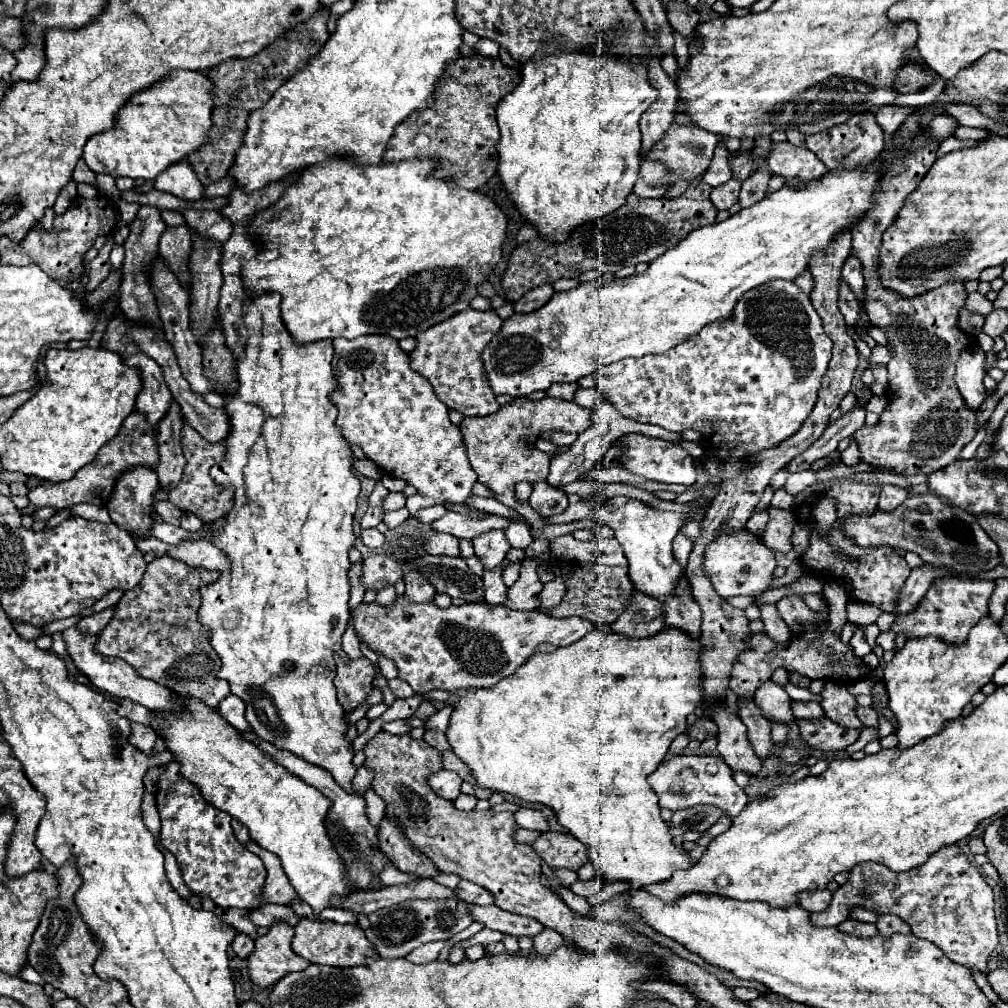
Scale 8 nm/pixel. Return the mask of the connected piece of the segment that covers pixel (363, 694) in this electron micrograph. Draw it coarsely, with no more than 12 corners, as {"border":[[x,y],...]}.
{"border":[[336,655],[334,685],[352,711],[372,691],[374,669],[366,657],[344,665]]}

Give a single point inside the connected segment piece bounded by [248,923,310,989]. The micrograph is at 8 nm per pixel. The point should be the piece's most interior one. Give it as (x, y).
(273, 958)

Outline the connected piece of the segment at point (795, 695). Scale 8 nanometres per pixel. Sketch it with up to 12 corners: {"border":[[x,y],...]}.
{"border":[[784,685],[784,691],[794,701],[818,701],[820,695],[812,695],[808,689]]}

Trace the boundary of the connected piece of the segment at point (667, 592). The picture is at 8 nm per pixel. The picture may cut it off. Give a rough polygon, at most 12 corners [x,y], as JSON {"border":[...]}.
{"border":[[630,497],[578,501],[546,523],[614,529],[636,591],[668,627],[700,637],[702,611],[672,539],[694,515]]}

